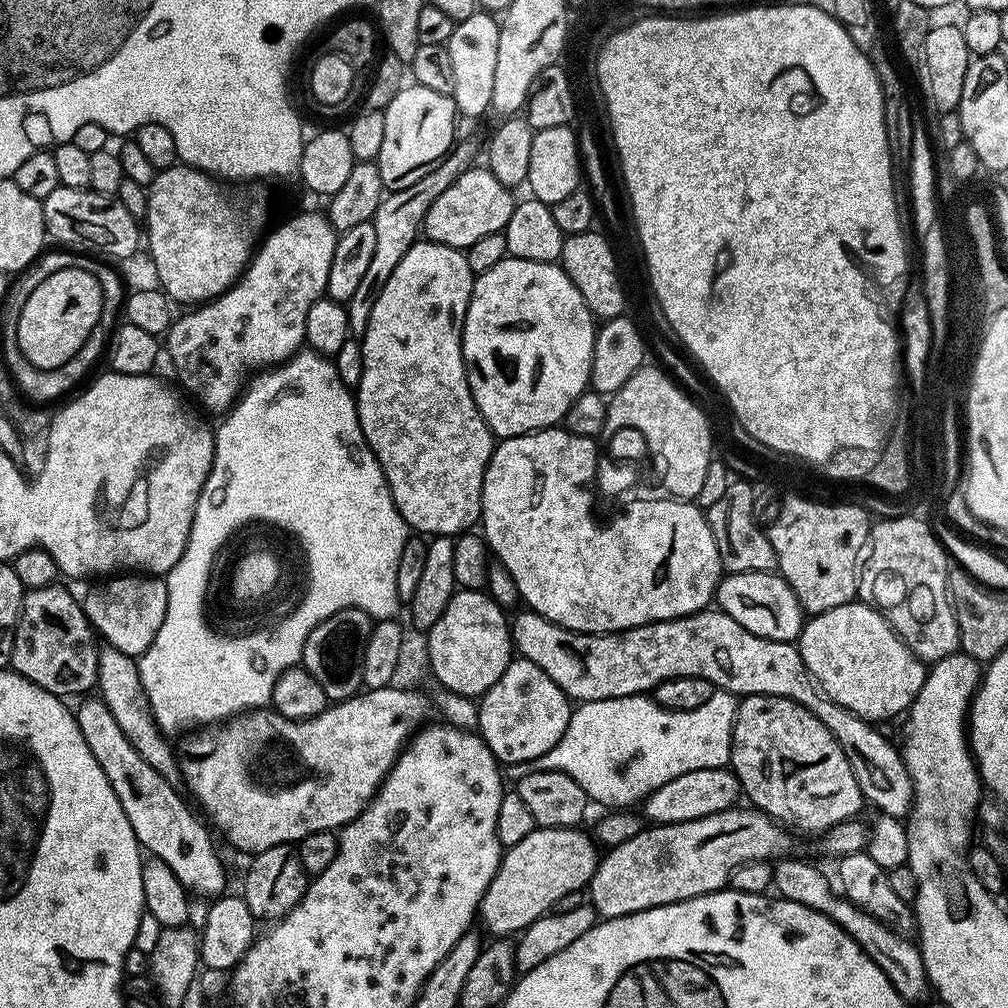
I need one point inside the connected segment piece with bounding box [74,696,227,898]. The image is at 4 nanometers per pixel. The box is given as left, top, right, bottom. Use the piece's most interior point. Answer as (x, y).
(163, 823)

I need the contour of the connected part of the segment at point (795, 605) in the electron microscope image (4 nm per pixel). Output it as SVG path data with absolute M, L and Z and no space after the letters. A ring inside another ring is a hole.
M775 571L729 572L721 575L714 604L750 634L771 640L795 641L803 630L806 619L806 613L794 590L790 590L790 586Z

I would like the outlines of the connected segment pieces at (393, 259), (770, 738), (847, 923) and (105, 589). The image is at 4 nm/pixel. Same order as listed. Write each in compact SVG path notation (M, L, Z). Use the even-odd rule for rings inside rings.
M457 143L444 157L444 161L434 170L430 170L430 174L426 174L426 178L418 178L418 182L414 182L414 186L406 186L406 190L388 192L385 195L384 201L378 206L375 216L371 219L375 235L374 258L370 262L370 267L366 269L358 290L354 290L354 294L346 304L349 331L353 335L363 335L368 328L370 310L374 308L374 302L378 302L378 294L382 294L382 286L390 282L390 274L394 274L394 266L398 266L398 262L406 258L406 250L410 250L410 246L417 243L418 233L421 231L430 206L436 201L438 194L442 194L442 190L449 188L462 173L473 167L472 155L475 152L474 145Z
M745 696L736 705L736 720L732 723L732 759L730 767L740 779L741 793L748 796L751 807L766 813L773 820L789 829L801 828L804 832L816 836L837 828L847 820L859 817L860 807L866 801L858 786L858 778L842 750L842 746L798 702L781 696Z
M781 858L775 861L772 870L772 888L775 895L781 900L798 902L802 906L810 906L810 910L818 910L818 914L826 914L838 926L842 926L862 946L862 950L876 963L878 970L890 978L894 990L903 1000L915 1002L923 998L930 992L928 975L924 969L924 959L919 947L915 943L908 941L907 935L896 932L892 928L887 928L878 918L866 914L858 906L854 906L850 901L843 898L835 900L832 897L834 884L828 881L828 876L824 872L819 872L812 864L807 864L804 860L792 860L793 858Z
M116 574L93 584L96 585L82 596L82 603L95 635L105 645L138 658L150 642L154 642L158 626L162 626L162 618L166 618L167 579L156 574Z

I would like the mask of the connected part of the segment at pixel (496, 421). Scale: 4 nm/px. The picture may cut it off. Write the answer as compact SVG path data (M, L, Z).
M505 256L498 266L490 266L490 270L479 273L472 281L472 297L464 319L464 362L468 365L468 385L472 391L474 402L488 423L488 429L493 437L507 438L509 436L527 436L530 432L538 432L542 428L559 425L570 406L583 392L589 391L592 379L592 363L594 362L594 342L598 331L597 321L586 306L582 294L574 286L574 282L565 274L559 263L530 262L526 258Z

